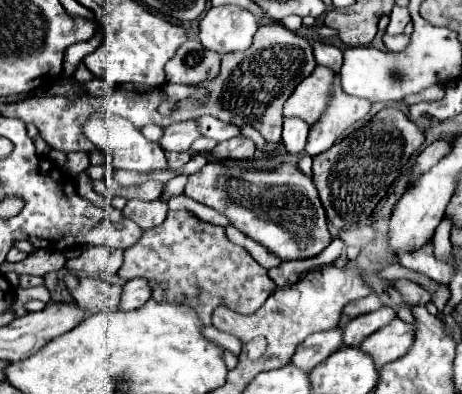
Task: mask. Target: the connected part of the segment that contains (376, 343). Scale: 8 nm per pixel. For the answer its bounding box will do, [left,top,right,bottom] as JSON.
[362,317,416,367]

